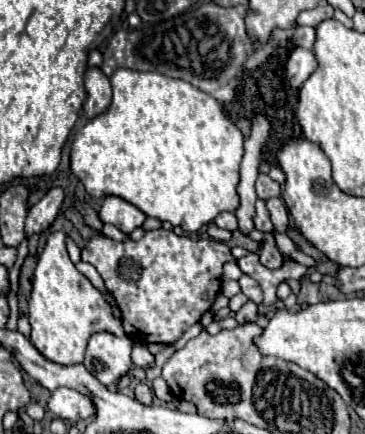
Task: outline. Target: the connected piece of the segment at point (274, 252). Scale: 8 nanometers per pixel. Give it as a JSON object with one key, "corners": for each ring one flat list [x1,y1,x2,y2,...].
{"corners":[[253,229,248,236,252,240,262,241,264,246,260,254,260,262,269,269,279,269,283,265,282,254,279,252,274,239,274,233,263,233]]}

